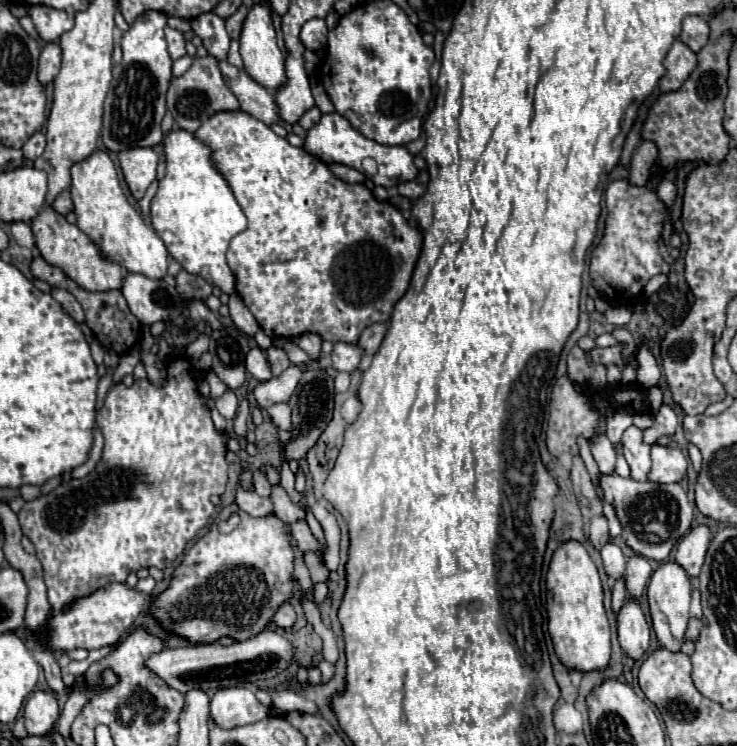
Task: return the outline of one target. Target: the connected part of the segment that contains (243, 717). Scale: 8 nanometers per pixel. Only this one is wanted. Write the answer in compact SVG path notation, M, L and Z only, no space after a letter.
M244 687L218 689L210 701L210 717L224 729L256 723L268 715L270 709L264 707L250 689Z

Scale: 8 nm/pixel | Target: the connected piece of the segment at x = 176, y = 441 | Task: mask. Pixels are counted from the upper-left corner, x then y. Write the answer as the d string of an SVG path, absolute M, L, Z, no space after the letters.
M176 355L172 361L166 363L166 381L162 385L152 385L148 379L138 379L134 381L130 387L126 387L124 383L114 383L104 399L102 409L96 415L96 423L104 435L104 453L100 463L94 467L94 471L84 477L84 479L70 479L68 483L62 483L60 487L56 487L52 493L42 495L30 503L26 503L20 511L20 525L22 525L22 533L34 543L36 547L36 557L40 559L42 567L44 567L44 575L46 575L46 587L48 587L48 601L54 607L54 611L64 611L68 605L72 605L74 601L88 597L90 593L96 593L100 587L120 581L124 583L126 577L132 571L138 571L142 567L158 567L158 569L166 569L172 565L172 561L184 551L186 543L190 539L194 539L198 535L198 531L208 523L208 519L214 513L214 505L210 501L212 495L220 495L226 489L228 483L228 463L224 459L226 455L226 445L230 441L230 431L218 431L212 423L210 417L210 409L208 409L208 401L206 397L198 391L198 375L196 369L192 367L192 363L184 357L184 355Z

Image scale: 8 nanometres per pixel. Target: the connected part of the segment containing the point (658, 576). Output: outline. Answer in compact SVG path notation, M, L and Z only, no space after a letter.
M670 561L660 565L652 573L652 579L648 585L648 603L650 603L654 631L660 645L670 651L678 651L690 619L690 579L688 579L688 573L682 569L682 565L678 565L676 561Z

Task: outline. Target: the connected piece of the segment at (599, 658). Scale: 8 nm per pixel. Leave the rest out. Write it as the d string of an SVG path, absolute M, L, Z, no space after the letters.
M578 541L558 547L546 575L546 613L548 633L554 651L566 669L590 673L604 671L610 665L610 625L604 609L604 593L596 565Z

